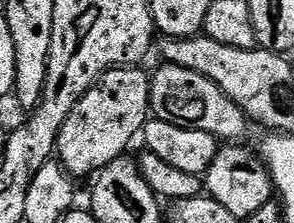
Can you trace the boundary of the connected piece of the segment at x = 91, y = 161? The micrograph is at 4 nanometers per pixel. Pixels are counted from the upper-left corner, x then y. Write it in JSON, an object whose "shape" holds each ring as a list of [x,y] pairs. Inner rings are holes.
{"shape":[[[140,66],[115,67],[102,75],[89,92],[76,103],[57,134],[56,158],[68,175],[96,176],[111,161],[122,158],[133,138],[142,134],[150,118],[151,75]]]}

